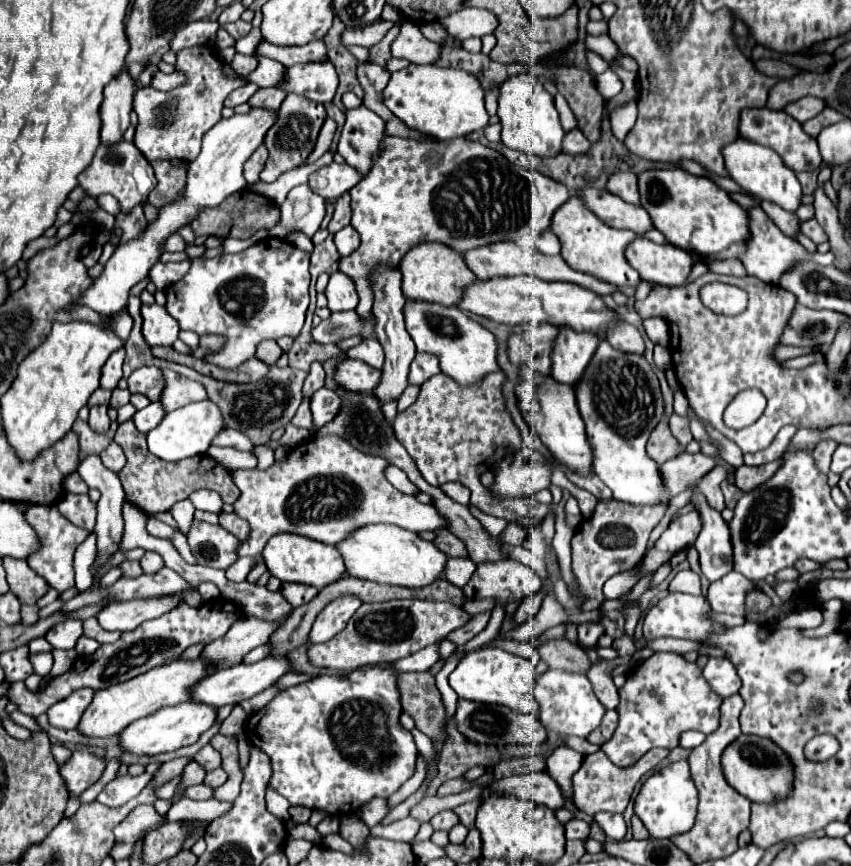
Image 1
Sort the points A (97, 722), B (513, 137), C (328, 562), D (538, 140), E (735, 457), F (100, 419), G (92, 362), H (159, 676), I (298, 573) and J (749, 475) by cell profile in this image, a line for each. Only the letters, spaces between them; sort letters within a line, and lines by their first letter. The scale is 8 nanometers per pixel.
A H
B D
C I
E
F
G
J

